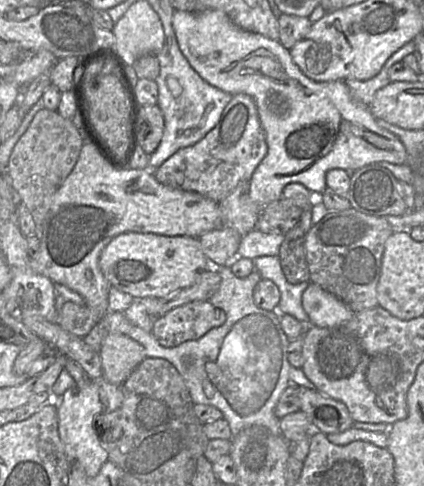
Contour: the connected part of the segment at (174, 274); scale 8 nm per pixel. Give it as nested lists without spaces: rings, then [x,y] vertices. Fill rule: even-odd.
[[[125,232],[114,237],[102,250],[99,267],[109,284],[135,299],[162,298],[193,285],[211,266],[199,238],[154,233]]]

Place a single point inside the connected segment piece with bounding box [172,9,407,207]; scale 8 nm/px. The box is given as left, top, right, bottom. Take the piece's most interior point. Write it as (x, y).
(311, 127)

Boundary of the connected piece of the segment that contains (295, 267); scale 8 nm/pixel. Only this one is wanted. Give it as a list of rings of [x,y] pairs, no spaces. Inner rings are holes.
[[[296,225],[285,235],[280,245],[278,257],[288,282],[297,284],[310,282],[310,274],[305,255],[305,233]]]

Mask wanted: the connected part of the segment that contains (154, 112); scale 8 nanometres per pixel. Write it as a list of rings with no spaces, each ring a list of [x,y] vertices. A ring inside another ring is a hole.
[[[157,104],[141,105],[137,116],[137,144],[151,155],[158,147],[165,128],[164,116]]]

